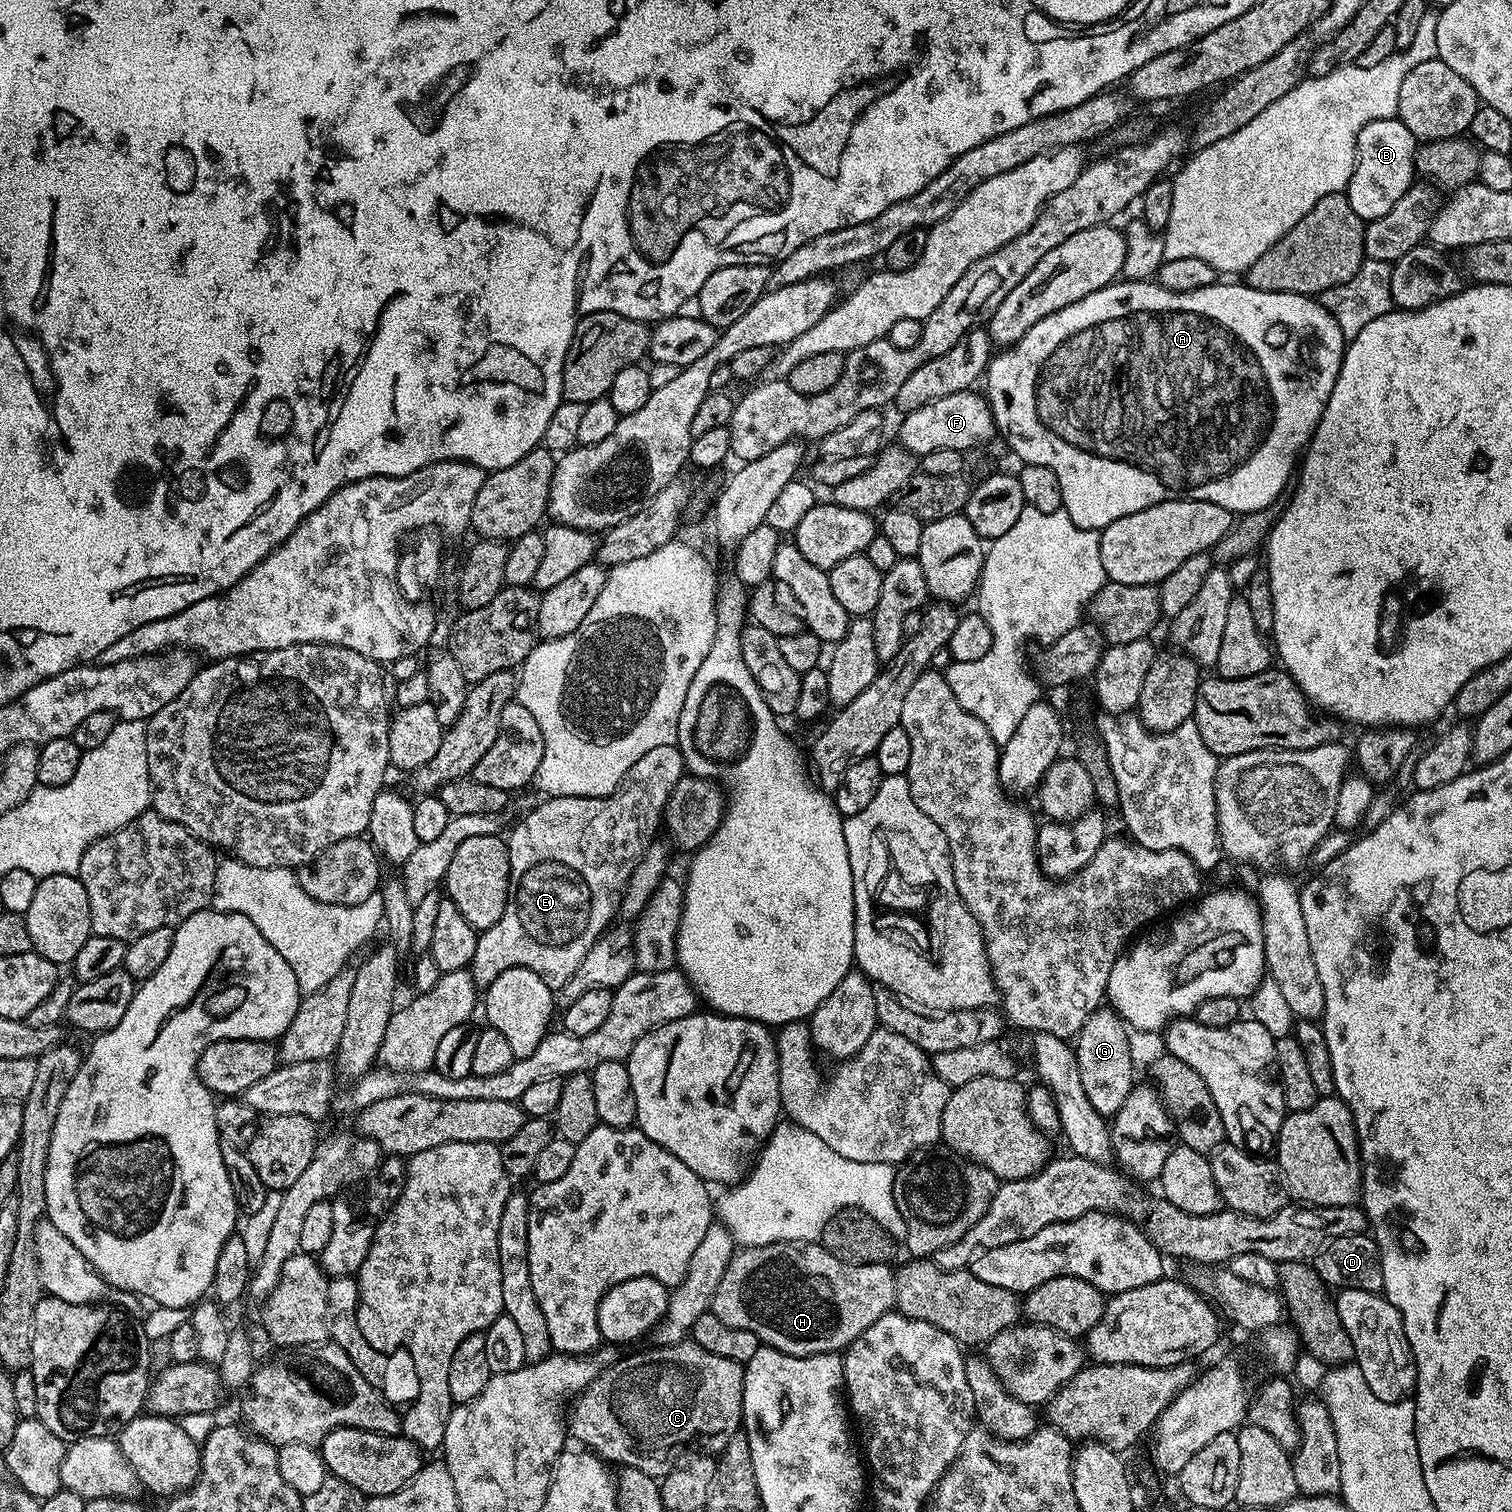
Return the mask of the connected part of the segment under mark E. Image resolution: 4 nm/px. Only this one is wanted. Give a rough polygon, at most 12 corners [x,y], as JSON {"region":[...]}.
{"region":[[676,744],[610,795],[544,798],[506,836],[476,937],[559,990],[617,919],[685,774]]}

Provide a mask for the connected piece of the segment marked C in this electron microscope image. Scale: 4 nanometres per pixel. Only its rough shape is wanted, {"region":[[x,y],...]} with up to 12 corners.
{"region":[[691,1338],[609,1363],[566,1420],[663,1478],[741,1431],[744,1365]]}

